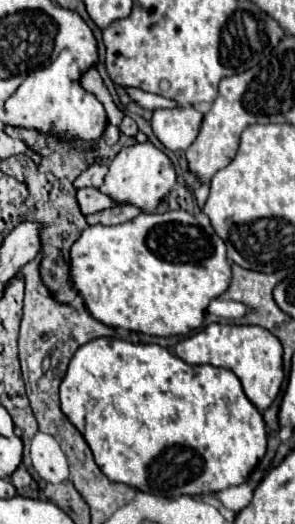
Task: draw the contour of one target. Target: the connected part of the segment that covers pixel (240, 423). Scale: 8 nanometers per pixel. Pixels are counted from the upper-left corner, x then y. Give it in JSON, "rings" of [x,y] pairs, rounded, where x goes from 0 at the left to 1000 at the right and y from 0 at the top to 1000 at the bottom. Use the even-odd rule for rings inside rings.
{"rings":[[[342,643],[275,658],[247,677],[234,704],[207,727],[207,781],[214,781],[214,792],[268,819],[268,826],[281,826],[281,838],[315,861],[322,884],[376,918],[424,922],[492,941],[553,941],[553,948],[614,948],[614,945],[675,945],[675,941],[708,945],[708,941],[742,941],[756,933],[776,933],[790,926],[817,926],[844,914],[844,906],[858,903],[858,895],[871,891],[871,884],[885,880],[905,857],[898,803],[885,788],[864,781],[864,773],[824,750],[817,727],[797,719],[797,712],[722,697],[641,697],[539,658],[485,658],[485,655],[458,658],[444,651],[383,647],[383,643]]]}

